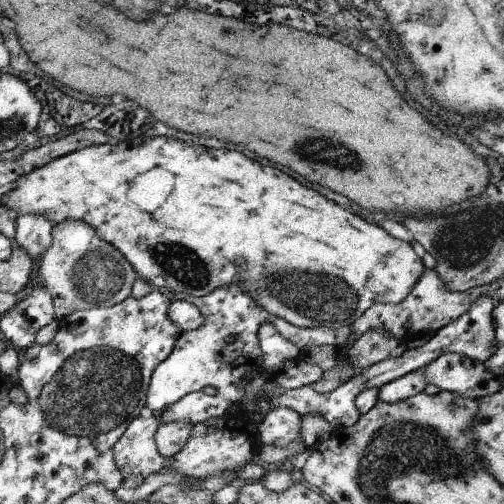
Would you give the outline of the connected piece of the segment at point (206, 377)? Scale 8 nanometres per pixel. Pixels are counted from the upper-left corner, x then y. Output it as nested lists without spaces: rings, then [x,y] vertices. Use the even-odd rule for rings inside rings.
[[[229,284],[213,290],[209,296],[195,298],[191,294],[179,294],[179,292],[163,292],[169,302],[181,300],[197,306],[203,316],[203,326],[191,330],[191,332],[181,332],[177,338],[177,344],[169,358],[157,366],[157,370],[151,376],[149,382],[149,406],[147,414],[157,414],[163,412],[167,406],[175,404],[179,398],[201,392],[201,388],[211,386],[219,398],[219,404],[215,404],[215,418],[221,418],[227,414],[231,404],[239,404],[245,398],[245,386],[251,382],[257,374],[263,374],[261,366],[261,350],[257,342],[257,328],[265,322],[275,326],[275,332],[279,332],[287,342],[295,344],[297,350],[303,352],[309,346],[333,346],[341,354],[353,346],[355,340],[351,340],[351,328],[299,328],[289,324],[283,318],[277,318],[275,314],[263,310],[257,300],[253,300],[251,294],[247,294],[241,286]]]

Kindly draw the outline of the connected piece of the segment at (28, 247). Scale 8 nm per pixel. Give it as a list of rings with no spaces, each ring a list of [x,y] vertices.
[[[17,216],[13,242],[19,244],[27,258],[43,256],[53,246],[53,224],[43,216]]]

